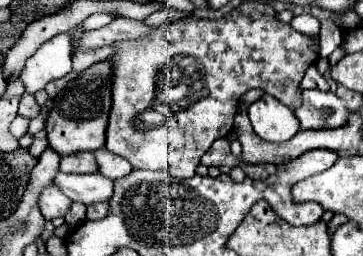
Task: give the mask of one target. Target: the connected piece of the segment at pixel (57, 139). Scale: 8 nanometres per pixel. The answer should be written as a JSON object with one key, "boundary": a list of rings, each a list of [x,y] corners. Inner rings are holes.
{"boundary":[[[106,59],[82,71],[52,101],[52,109],[46,119],[50,147],[58,151],[58,155],[70,155],[76,151],[96,151],[104,147],[110,105],[112,105],[112,65]]]}

